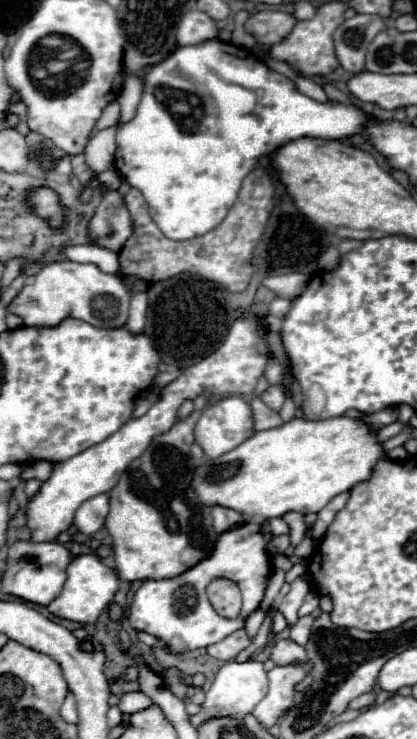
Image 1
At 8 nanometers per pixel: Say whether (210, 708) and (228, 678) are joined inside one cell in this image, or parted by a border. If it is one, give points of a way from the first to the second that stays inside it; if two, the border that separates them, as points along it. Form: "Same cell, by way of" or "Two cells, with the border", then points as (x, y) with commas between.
Same cell, by way of (215, 692)

